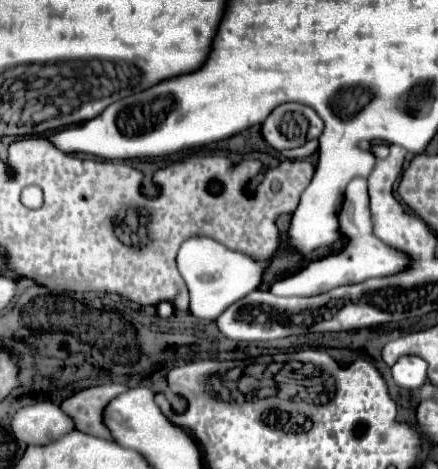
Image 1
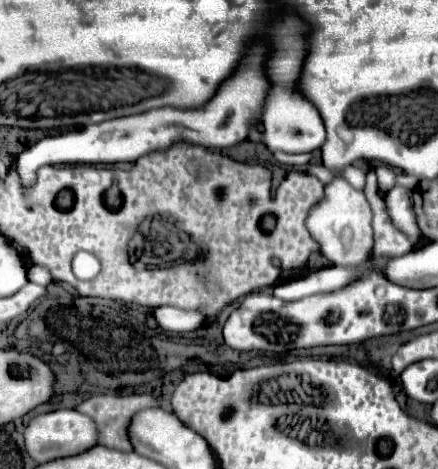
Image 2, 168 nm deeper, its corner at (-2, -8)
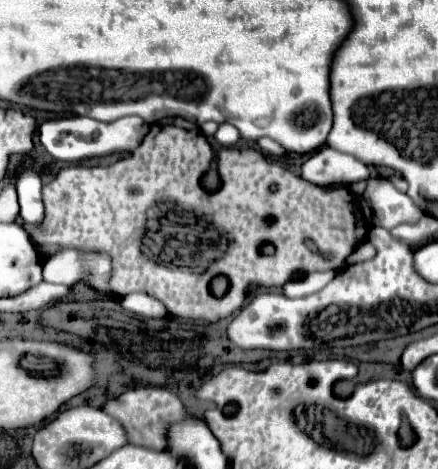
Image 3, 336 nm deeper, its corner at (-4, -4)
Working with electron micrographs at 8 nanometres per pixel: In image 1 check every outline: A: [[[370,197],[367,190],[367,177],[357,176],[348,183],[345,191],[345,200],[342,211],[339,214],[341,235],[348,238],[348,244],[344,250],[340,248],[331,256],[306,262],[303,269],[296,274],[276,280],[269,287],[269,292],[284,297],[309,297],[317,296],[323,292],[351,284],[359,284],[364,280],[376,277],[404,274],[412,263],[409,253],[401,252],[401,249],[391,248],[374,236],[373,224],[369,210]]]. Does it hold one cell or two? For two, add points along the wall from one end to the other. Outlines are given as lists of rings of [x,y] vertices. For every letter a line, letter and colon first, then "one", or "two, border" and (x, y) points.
A: one

